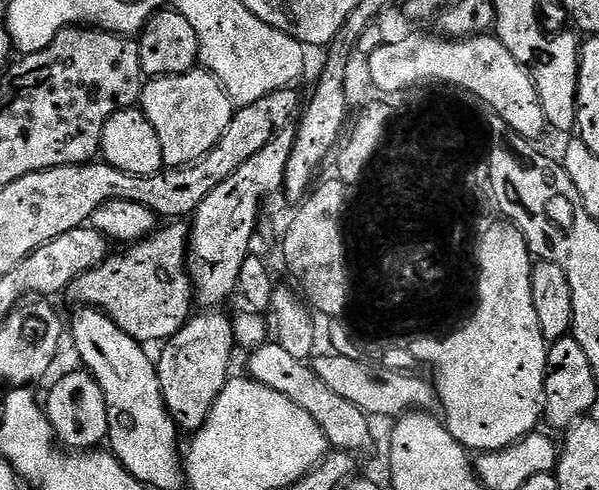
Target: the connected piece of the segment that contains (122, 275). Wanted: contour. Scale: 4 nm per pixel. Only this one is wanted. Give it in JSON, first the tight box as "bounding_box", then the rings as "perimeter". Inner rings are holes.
{"bounding_box":[70,220,194,344],"perimeter":[[[180,220],[165,226],[168,226],[165,230],[159,229],[153,236],[135,243],[125,258],[105,258],[102,264],[98,264],[90,272],[75,278],[70,287],[70,295],[72,294],[74,301],[81,302],[81,307],[100,310],[107,318],[114,320],[114,324],[118,324],[118,328],[122,328],[126,336],[141,344],[160,344],[173,338],[194,314],[194,287],[192,276],[188,272],[190,230]]]}

